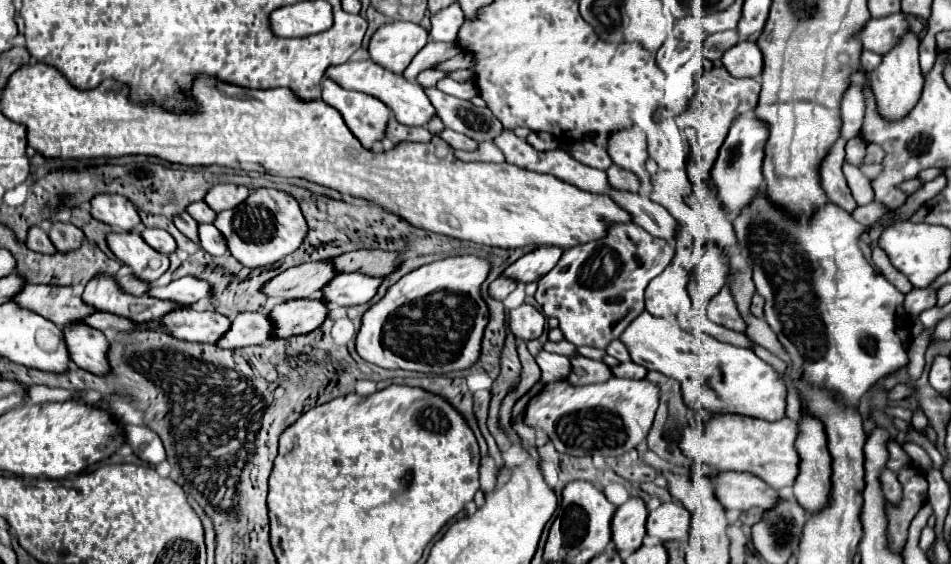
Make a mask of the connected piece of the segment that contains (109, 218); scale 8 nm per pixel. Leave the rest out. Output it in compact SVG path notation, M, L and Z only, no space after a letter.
M100 194L92 198L92 216L112 230L118 232L136 232L136 226L142 222L136 206L120 194Z

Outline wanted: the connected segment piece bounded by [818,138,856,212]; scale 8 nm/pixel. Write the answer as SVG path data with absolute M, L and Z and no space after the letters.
M836 140L832 144L832 148L828 150L828 154L824 156L822 164L820 164L820 186L824 188L824 192L828 194L828 200L838 204L840 208L844 208L846 212L852 212L852 208L856 208L856 202L850 194L850 188L846 184L846 178L842 174L842 162L844 162L844 140Z

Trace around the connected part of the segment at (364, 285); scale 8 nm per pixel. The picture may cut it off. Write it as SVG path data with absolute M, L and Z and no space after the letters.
M358 272L338 274L320 292L322 292L322 300L328 304L338 302L338 306L354 306L368 302L376 294L380 282L382 280Z

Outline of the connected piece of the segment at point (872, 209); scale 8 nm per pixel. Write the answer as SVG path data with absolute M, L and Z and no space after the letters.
M870 202L866 206L858 206L854 212L852 212L852 218L862 224L862 226L870 226L872 222L876 222L882 214L886 214L888 208L884 208L882 204L876 204L876 202Z

